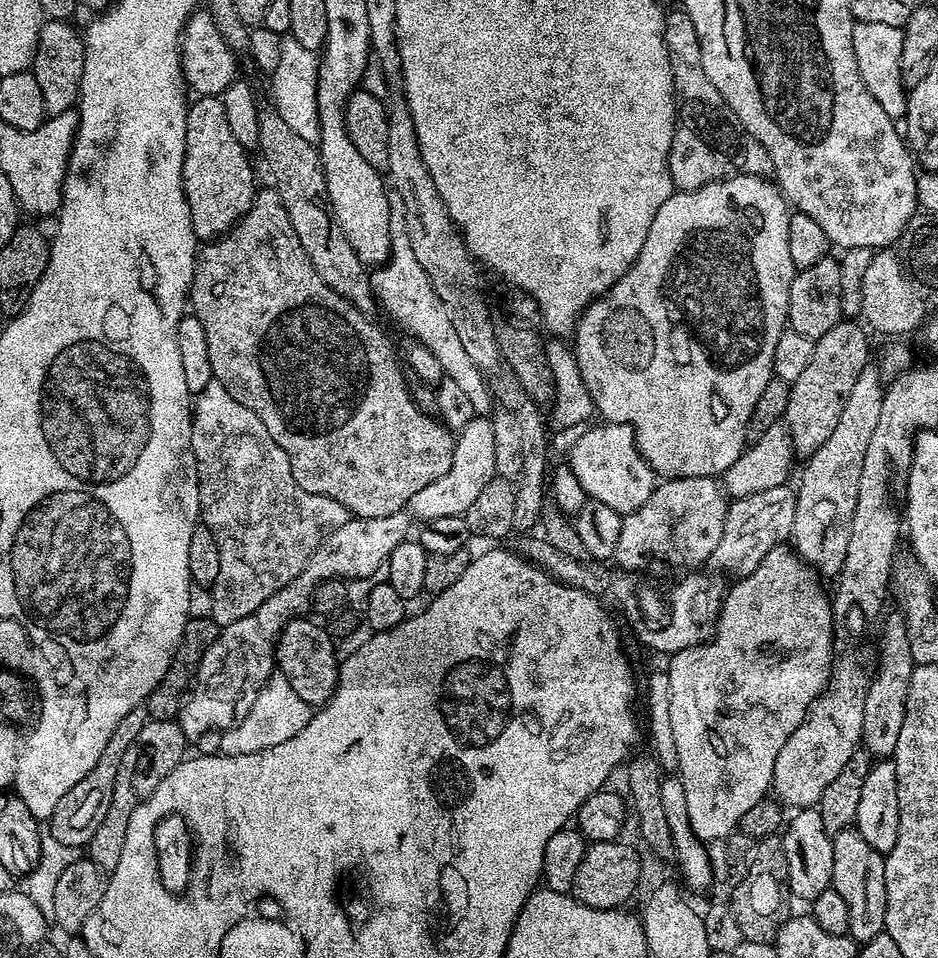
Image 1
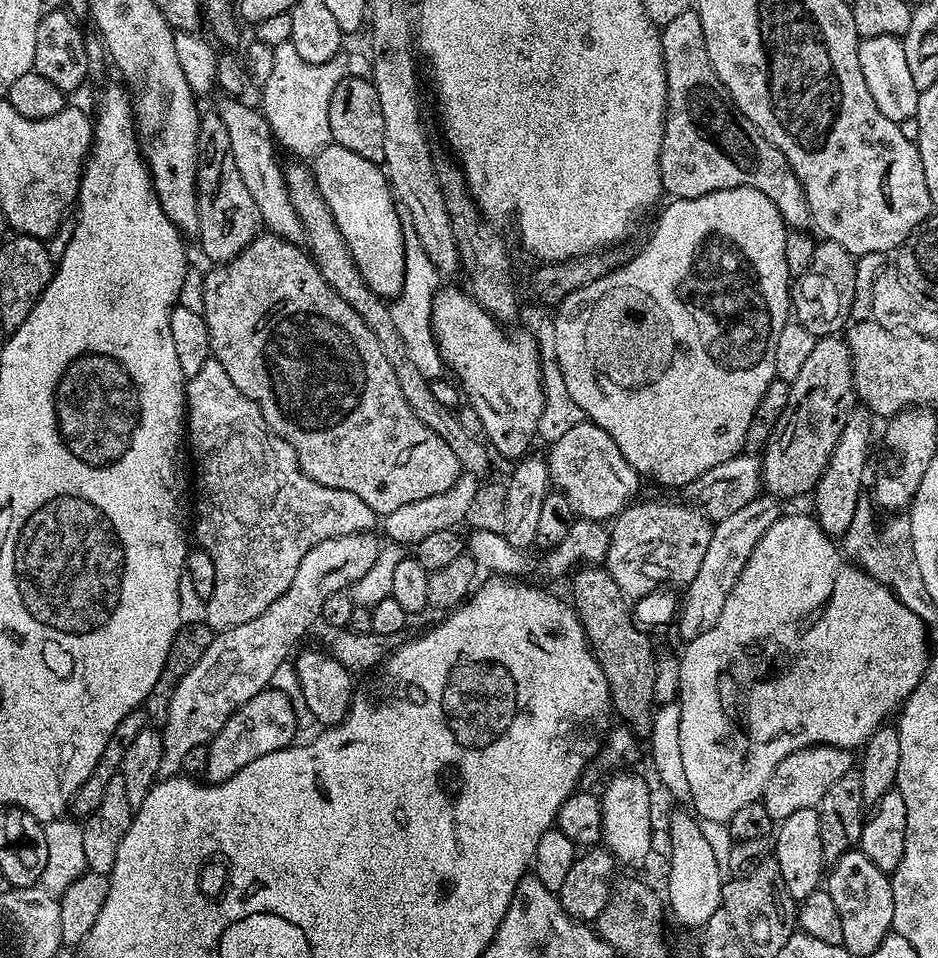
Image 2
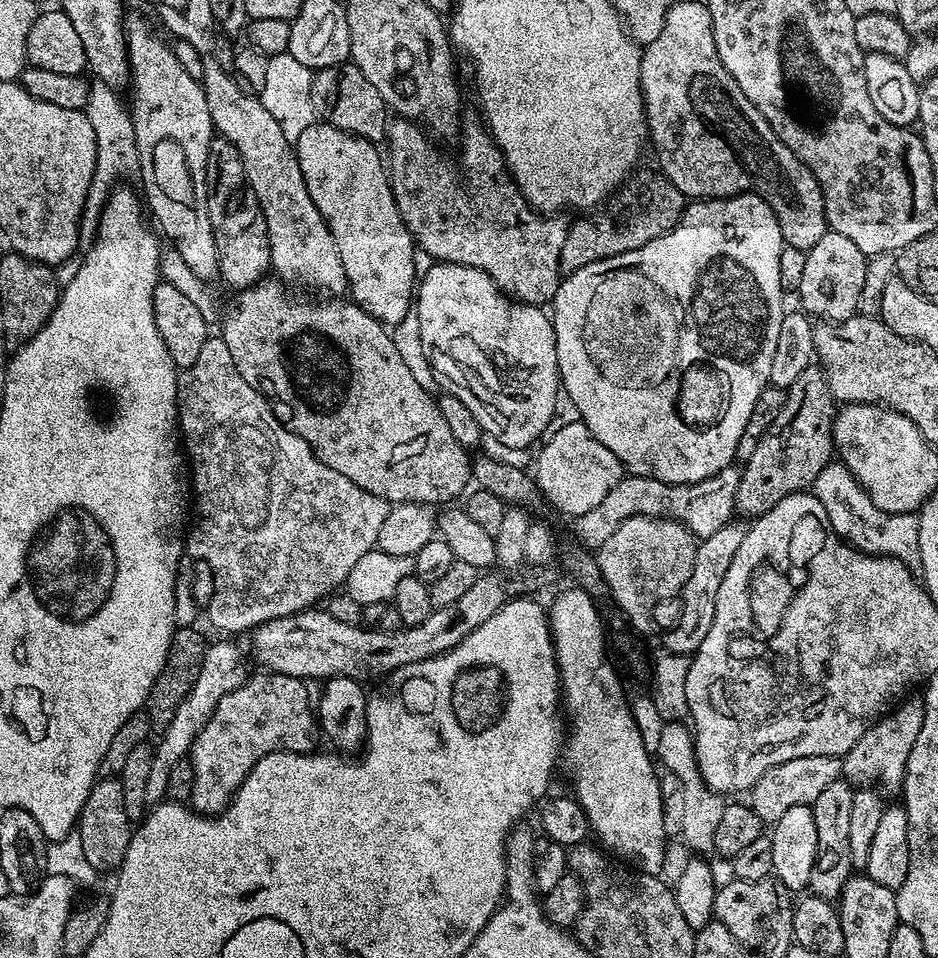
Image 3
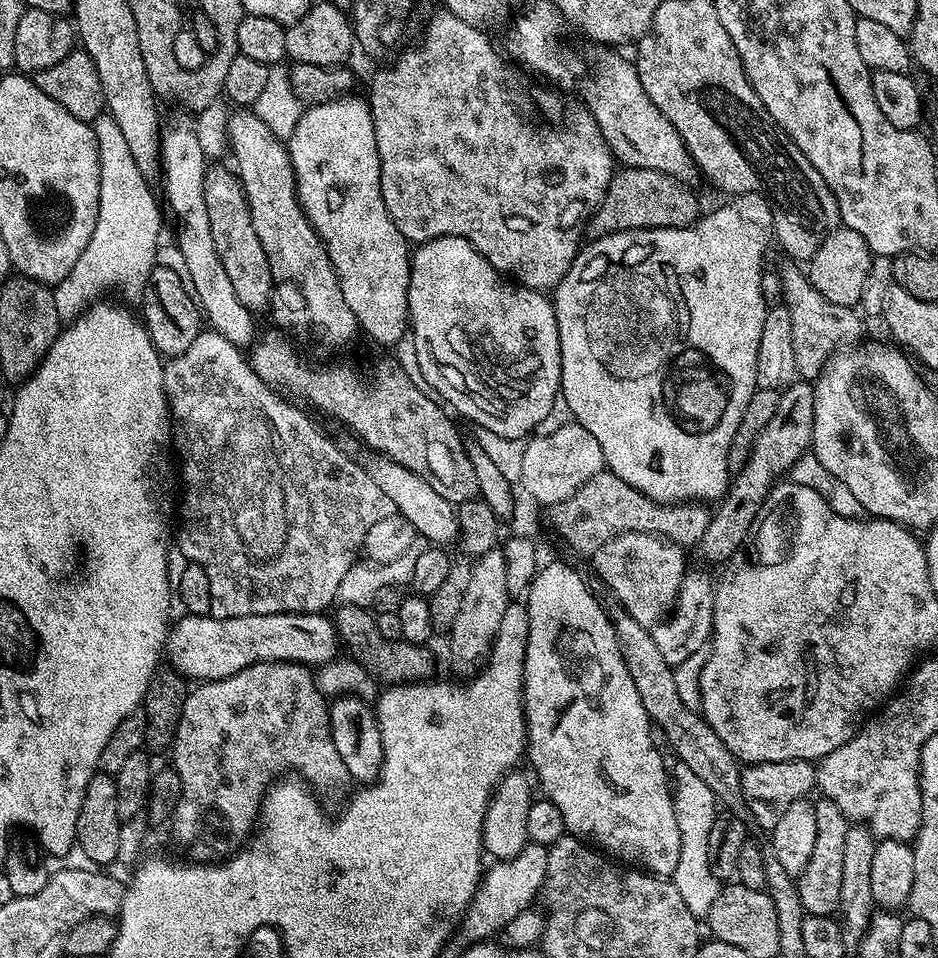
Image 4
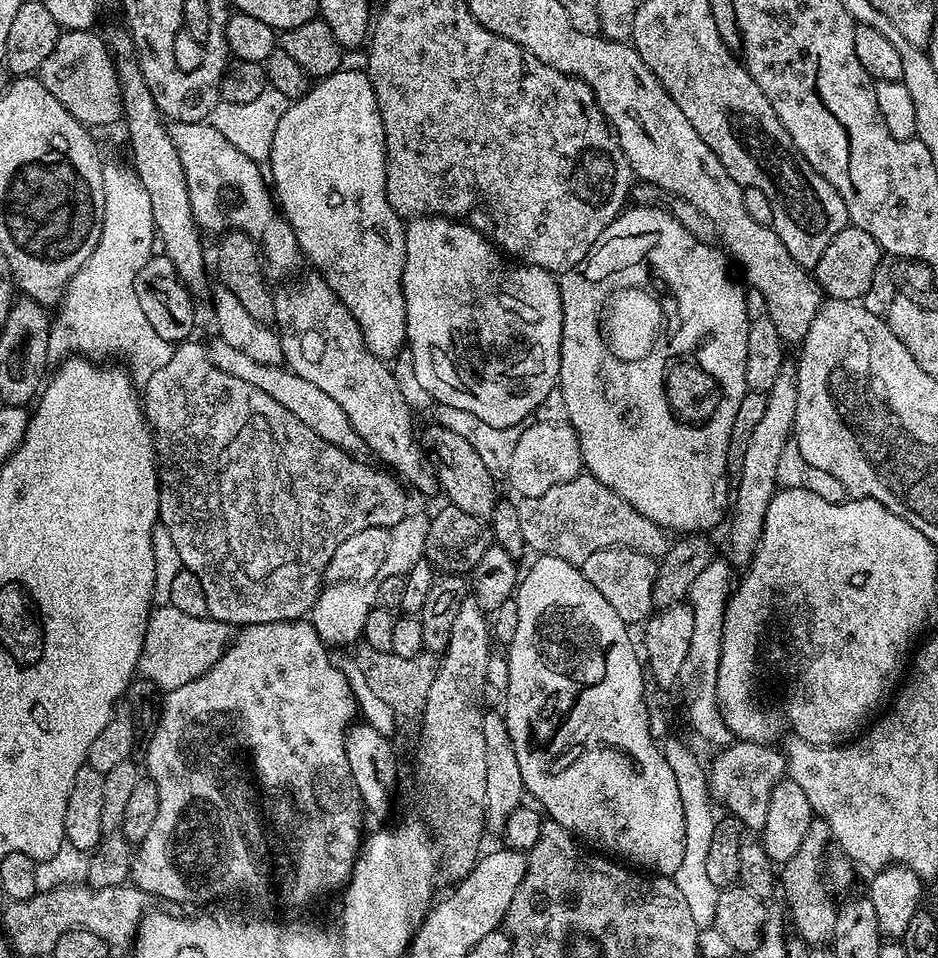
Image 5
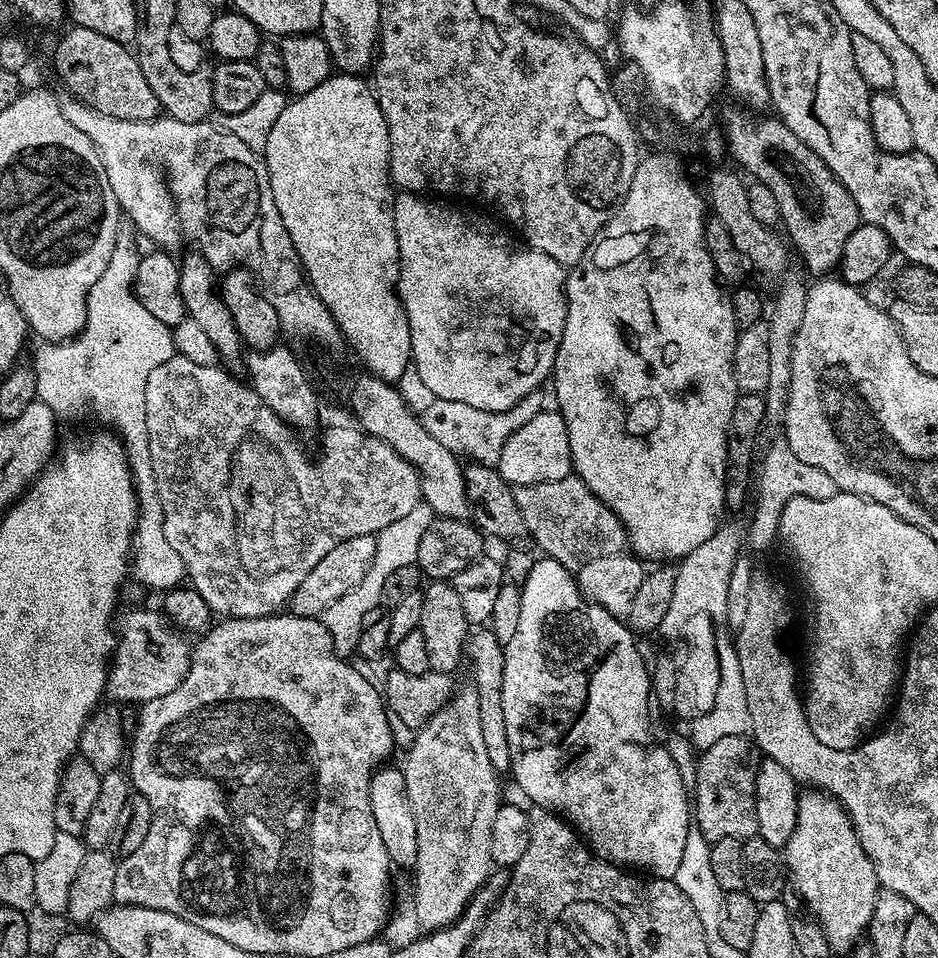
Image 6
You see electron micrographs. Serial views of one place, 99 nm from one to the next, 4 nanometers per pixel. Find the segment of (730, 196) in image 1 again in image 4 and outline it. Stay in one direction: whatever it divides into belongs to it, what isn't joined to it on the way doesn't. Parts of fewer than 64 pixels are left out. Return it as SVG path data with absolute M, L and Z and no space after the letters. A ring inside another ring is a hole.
M757 190L751 193L750 200L753 200L758 207L764 210L750 210L748 208L739 208L738 205L732 204L729 208L716 208L712 213L701 215L695 224L691 224L688 228L635 228L629 232L611 232L609 236L597 236L591 242L585 243L582 251L572 261L570 270L562 278L562 282L556 285L554 289L554 303L556 306L556 321L558 322L558 338L560 339L560 394L564 395L567 405L572 411L572 419L575 423L580 424L586 430L590 430L590 434L594 434L594 438L598 438L598 446L602 446L602 454L607 471L612 472L618 478L622 478L622 482L626 482L630 486L634 486L634 490L638 490L642 494L649 496L651 500L656 500L659 504L682 504L685 502L719 502L724 499L724 494L728 490L730 483L730 473L728 471L728 451L730 450L730 442L734 442L734 430L738 430L738 422L742 422L742 414L746 410L746 402L750 402L750 398L756 393L758 387L756 383L756 367L758 366L758 342L762 338L762 322L766 322L766 314L768 313L770 304L765 299L762 292L762 280L766 273L764 267L764 255L768 252L768 240L770 244L770 236L764 233L765 228L772 223L772 211L768 209L769 203L763 192Z

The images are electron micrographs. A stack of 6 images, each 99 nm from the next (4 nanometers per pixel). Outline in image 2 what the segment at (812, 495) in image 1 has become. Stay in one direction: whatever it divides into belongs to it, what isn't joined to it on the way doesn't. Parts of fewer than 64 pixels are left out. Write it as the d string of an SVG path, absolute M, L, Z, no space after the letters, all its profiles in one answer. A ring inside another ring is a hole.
M857 406L852 409L850 418L846 418L846 430L842 430L834 446L834 454L828 459L826 470L814 489L814 515L822 530L830 537L843 537L844 531L854 520L854 510L862 498L860 483L864 480L864 467L868 464L868 442L872 438L872 423L874 417L867 408Z

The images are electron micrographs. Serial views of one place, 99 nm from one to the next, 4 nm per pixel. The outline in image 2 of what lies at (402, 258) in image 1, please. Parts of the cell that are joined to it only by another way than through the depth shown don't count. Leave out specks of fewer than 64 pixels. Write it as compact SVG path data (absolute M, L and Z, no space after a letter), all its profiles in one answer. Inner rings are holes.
M400 206L397 207L396 213L400 219L404 239L404 282L400 293L391 301L392 317L398 335L402 337L402 342L406 342L410 359L417 364L418 371L431 382L441 379L446 372L442 354L436 349L436 335L432 329L432 303L441 287L442 273L430 260L430 254L426 254L426 250L423 249L422 242L412 225L410 210Z

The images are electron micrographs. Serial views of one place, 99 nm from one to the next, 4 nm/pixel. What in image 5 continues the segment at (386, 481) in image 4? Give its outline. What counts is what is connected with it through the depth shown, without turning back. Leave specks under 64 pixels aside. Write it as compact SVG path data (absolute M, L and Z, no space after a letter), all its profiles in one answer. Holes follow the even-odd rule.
M219 338L213 340L206 346L208 360L213 362L214 366L218 366L222 374L230 374L234 378L239 378L241 382L248 383L249 386L258 386L258 390L270 394L270 398L274 398L278 406L286 406L286 410L290 410L290 414L294 414L298 422L310 426L310 430L314 430L318 438L338 446L344 452L360 454L365 451L362 438L358 438L354 426L350 426L350 418L346 418L342 406L338 406L338 402L328 397L319 386L306 382L306 378L298 378L298 374L291 372L287 366L254 362L254 358L242 354L242 350L234 350L234 346L230 346L225 340Z

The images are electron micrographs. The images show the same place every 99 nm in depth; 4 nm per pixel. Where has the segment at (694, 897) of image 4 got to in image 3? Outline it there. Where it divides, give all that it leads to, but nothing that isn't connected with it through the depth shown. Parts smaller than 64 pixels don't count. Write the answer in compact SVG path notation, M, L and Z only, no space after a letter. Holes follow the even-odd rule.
M681 721L665 723L659 736L658 744L654 750L661 764L678 780L679 786L674 794L669 793L666 798L667 807L678 816L680 834L690 846L712 848L713 834L718 828L719 819L724 809L723 799L705 786L704 779L697 769L693 733Z

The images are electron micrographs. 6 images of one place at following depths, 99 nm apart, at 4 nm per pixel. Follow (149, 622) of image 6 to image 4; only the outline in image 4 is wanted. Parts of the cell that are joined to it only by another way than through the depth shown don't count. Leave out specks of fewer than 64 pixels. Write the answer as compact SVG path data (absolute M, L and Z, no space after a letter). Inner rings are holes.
M283 612L282 614L246 614L234 618L218 618L214 615L181 615L181 620L171 625L166 641L166 660L181 676L192 682L207 682L230 678L246 666L258 662L286 662L305 666L331 664L337 659L336 648L341 647L340 637L336 634L335 623L327 620L327 615L319 612Z

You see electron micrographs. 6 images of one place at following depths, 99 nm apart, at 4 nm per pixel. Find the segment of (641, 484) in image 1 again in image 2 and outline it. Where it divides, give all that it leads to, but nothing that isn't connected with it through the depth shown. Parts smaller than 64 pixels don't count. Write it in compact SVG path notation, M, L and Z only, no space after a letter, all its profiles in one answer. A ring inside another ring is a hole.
M583 422L571 427L562 438L550 444L550 450L552 453L547 453L546 459L552 475L552 484L559 492L566 494L566 498L570 498L570 506L577 517L601 522L611 521L623 508L628 507L635 497L632 495L639 490L642 483L640 473L634 470L634 466L630 466L630 462L626 462L626 458L622 458L622 450L618 450L614 438L610 438L606 430L591 422Z

